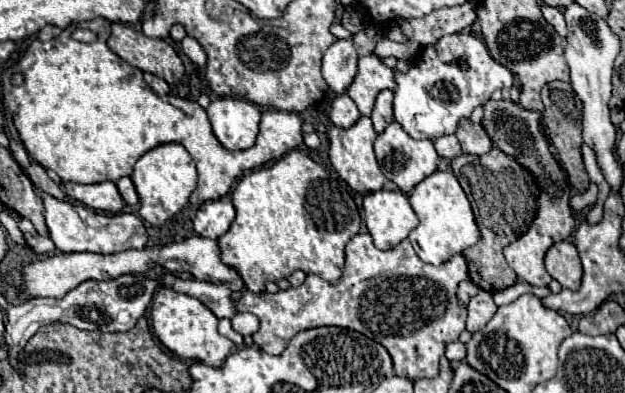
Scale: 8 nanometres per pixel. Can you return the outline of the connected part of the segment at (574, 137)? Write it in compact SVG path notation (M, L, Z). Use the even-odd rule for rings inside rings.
M552 81L542 89L542 101L544 101L544 111L542 111L542 123L546 125L548 137L552 139L560 161L568 173L570 183L584 193L590 185L588 173L584 169L582 163L582 155L580 155L580 147L582 147L582 105L580 99L574 95L570 83L562 83L562 81Z

